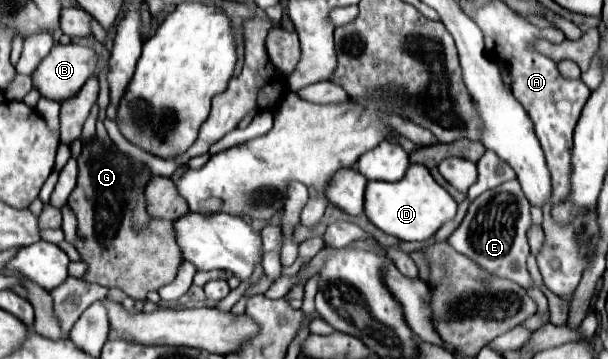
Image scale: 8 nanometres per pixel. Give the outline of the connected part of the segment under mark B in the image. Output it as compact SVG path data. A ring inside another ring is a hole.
M56 44L50 50L50 54L40 62L36 72L32 72L32 86L40 92L42 98L64 102L84 86L84 82L94 74L94 68L96 68L96 54L92 48L80 44L68 44L68 46Z

